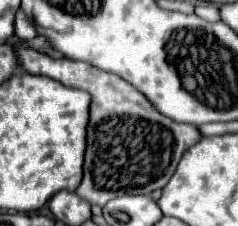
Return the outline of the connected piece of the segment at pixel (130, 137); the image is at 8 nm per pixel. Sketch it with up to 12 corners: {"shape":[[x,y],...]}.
{"shape":[[24,45],[24,71],[92,95],[84,179],[104,207],[164,189],[198,127],[136,87]]}

